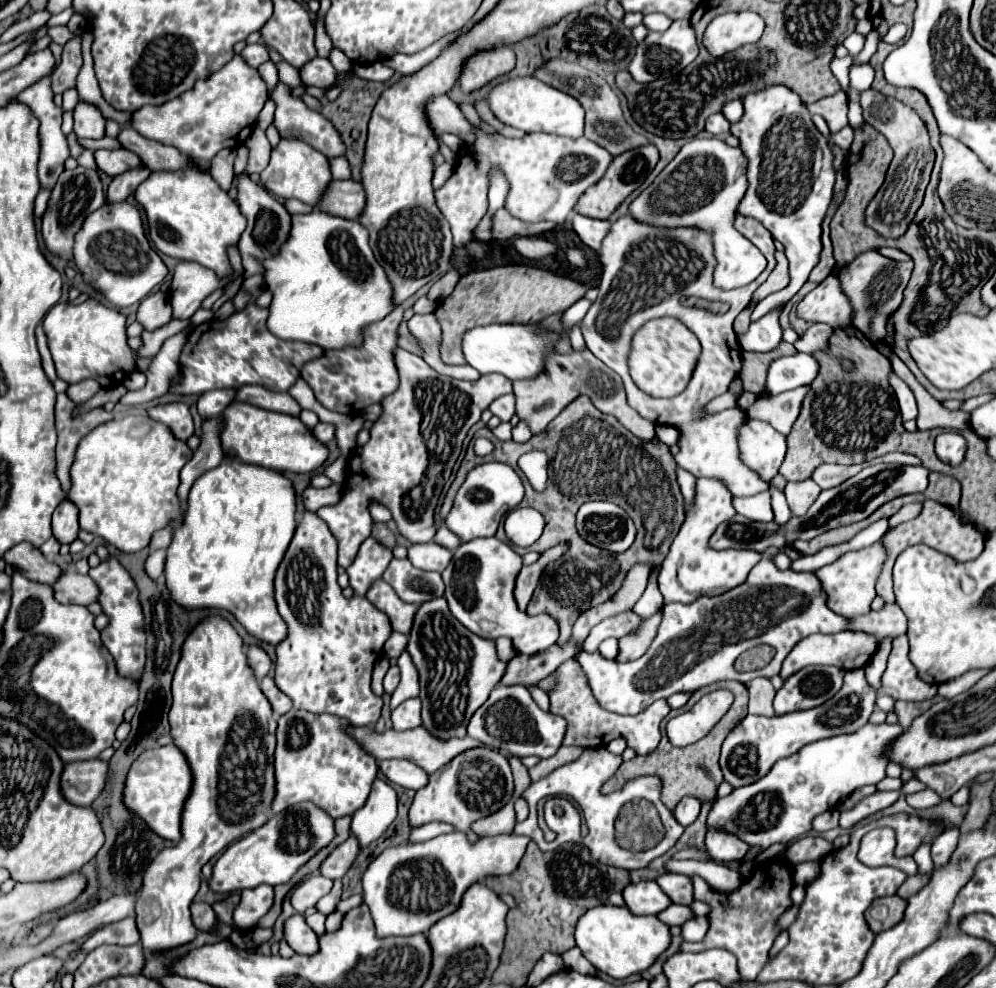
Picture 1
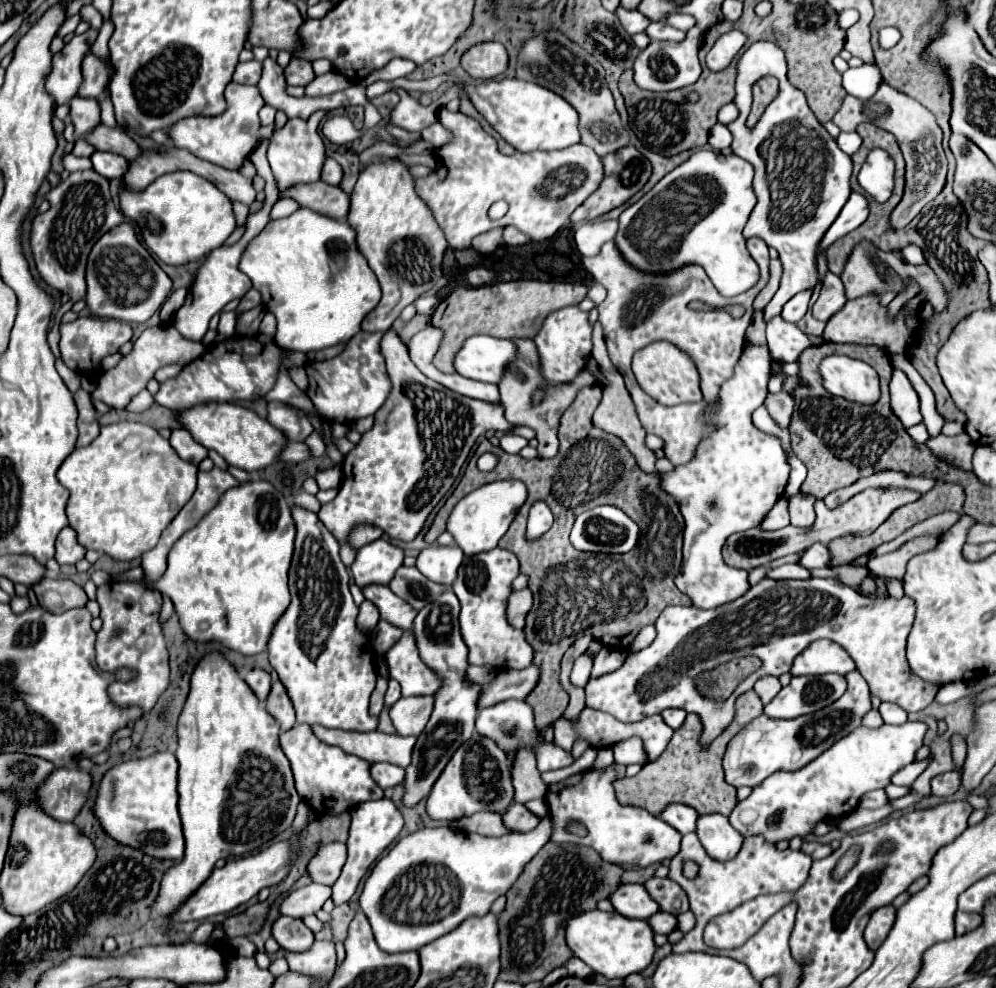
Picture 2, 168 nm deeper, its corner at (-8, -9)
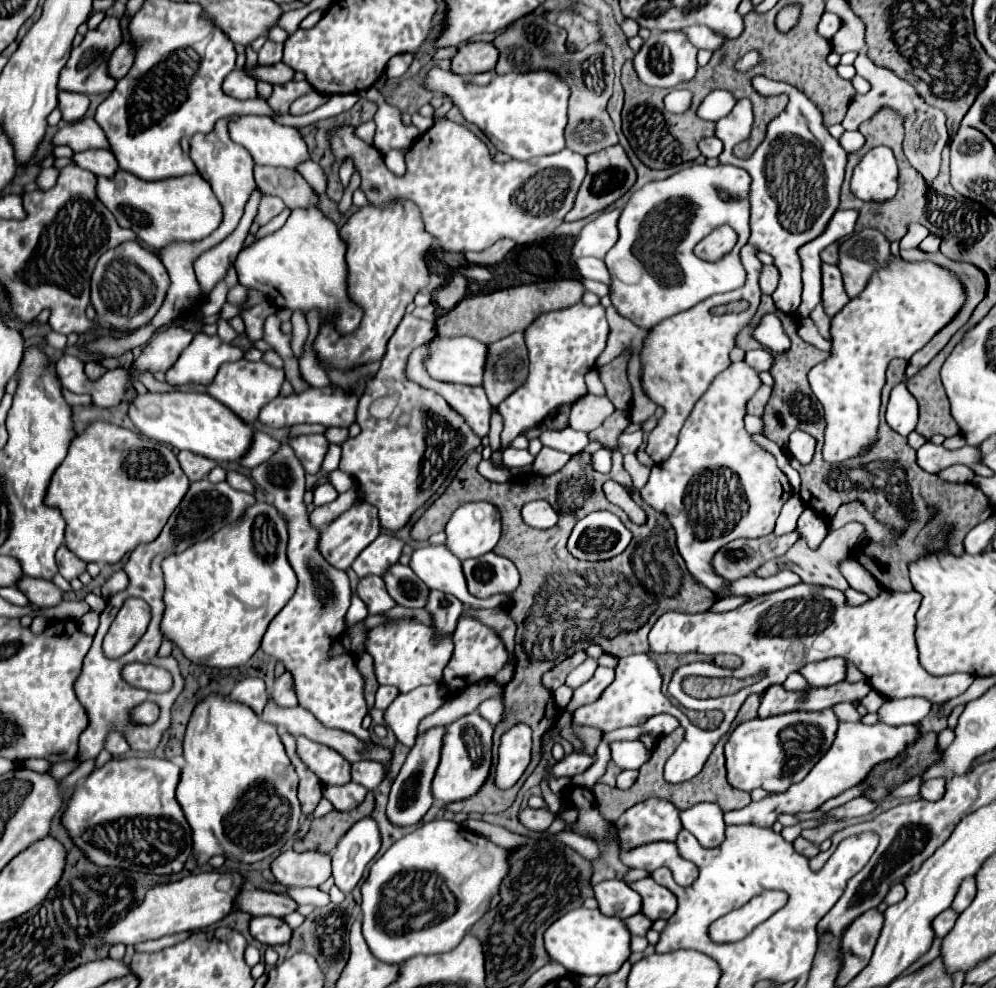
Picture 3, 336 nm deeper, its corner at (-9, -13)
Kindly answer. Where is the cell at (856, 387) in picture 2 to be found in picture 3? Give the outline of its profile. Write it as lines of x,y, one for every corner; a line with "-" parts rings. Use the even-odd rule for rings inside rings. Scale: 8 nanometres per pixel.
891,258
889,264
881,270
877,270
867,288
853,298
837,316
831,320
831,358
825,360
825,366
815,366
809,372
809,384
817,400
823,404
825,410
825,446
823,446
823,458
827,462
843,462
851,456
861,456
867,452
867,446
871,446
877,440
877,426
879,426
879,408
881,408
881,388
885,384
885,370
891,358
905,358
909,360
917,350
921,350
933,336
939,332
961,308
965,302
963,288
959,280
931,264
931,262
905,262

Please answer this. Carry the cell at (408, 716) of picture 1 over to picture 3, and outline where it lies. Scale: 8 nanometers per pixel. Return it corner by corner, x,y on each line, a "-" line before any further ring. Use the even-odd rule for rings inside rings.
445,684
421,686
407,694
399,694
385,710
387,728
395,732
401,744
413,748
421,720
433,714
433,710
441,708
441,704
447,700
447,694
449,688
445,688

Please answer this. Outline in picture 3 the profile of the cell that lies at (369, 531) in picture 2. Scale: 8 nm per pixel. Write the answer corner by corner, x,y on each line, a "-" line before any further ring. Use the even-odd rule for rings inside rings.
357,502
353,504
347,512
343,512
337,520
333,520
325,530
321,530
321,538
319,538
319,550
321,554
335,566
341,570
347,570
353,560
381,534
381,526
379,526
379,518
377,518
377,508
373,508
371,504
363,504

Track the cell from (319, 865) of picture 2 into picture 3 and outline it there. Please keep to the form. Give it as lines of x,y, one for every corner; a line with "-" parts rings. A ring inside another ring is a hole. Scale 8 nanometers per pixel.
285,850
271,870
283,886
321,886
331,876
331,854

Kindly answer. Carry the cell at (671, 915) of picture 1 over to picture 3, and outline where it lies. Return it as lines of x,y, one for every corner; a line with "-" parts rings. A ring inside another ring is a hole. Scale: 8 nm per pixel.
645,914
631,916
631,918
627,918
625,922
627,922
627,928
629,928
629,932
631,932
633,936
647,936
647,932
649,932
651,926
653,926
653,922
647,920

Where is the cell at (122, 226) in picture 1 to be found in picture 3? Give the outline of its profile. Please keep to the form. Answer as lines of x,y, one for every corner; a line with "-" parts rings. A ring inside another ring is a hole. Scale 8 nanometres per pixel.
125,242
105,252
91,274
91,304
97,312
99,326
107,330
131,332
137,330
157,314
169,288
169,276
161,260
139,242

